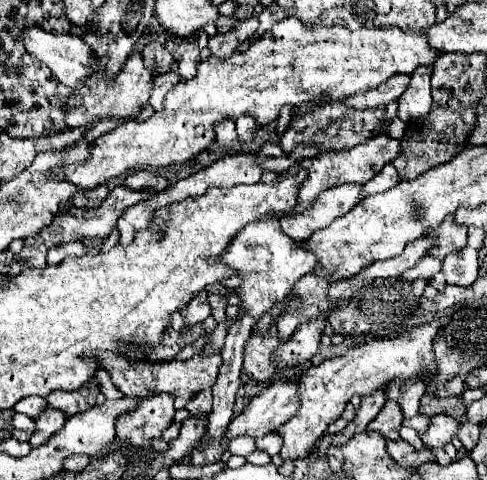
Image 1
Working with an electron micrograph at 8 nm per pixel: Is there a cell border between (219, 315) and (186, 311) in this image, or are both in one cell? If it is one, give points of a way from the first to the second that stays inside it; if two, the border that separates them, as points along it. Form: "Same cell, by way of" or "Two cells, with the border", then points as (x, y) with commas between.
Two cells, with the border (208, 293), (209, 304), (211, 307), (211, 315)

